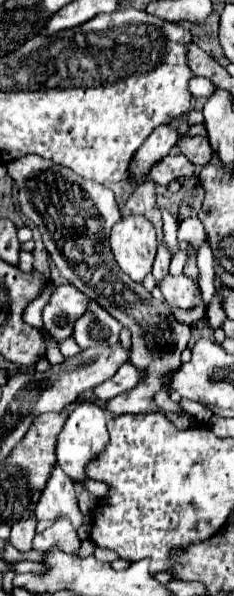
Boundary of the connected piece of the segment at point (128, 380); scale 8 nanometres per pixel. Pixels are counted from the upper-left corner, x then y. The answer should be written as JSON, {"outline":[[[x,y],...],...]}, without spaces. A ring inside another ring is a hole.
{"outline":[[[127,361],[127,365],[121,365],[115,373],[115,377],[111,377],[111,381],[105,381],[103,385],[97,385],[95,389],[91,389],[93,397],[99,401],[107,401],[123,391],[133,389],[139,383],[139,371]]]}

